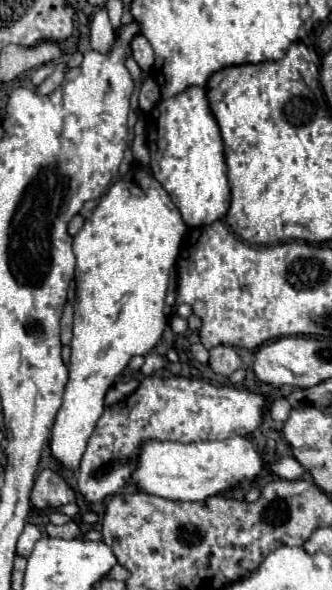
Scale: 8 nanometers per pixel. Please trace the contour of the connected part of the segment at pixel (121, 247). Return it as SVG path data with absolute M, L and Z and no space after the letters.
M137 167L133 173L121 177L101 197L91 219L87 219L83 229L75 235L73 253L77 257L77 267L74 276L76 288L69 383L65 387L63 405L57 413L51 435L51 453L63 463L63 467L77 469L87 447L87 439L91 437L95 423L103 413L103 397L113 385L115 377L121 375L133 355L147 355L160 341L167 327L163 307L169 285L169 271L175 265L185 229L187 225L167 191L155 181L155 177Z

